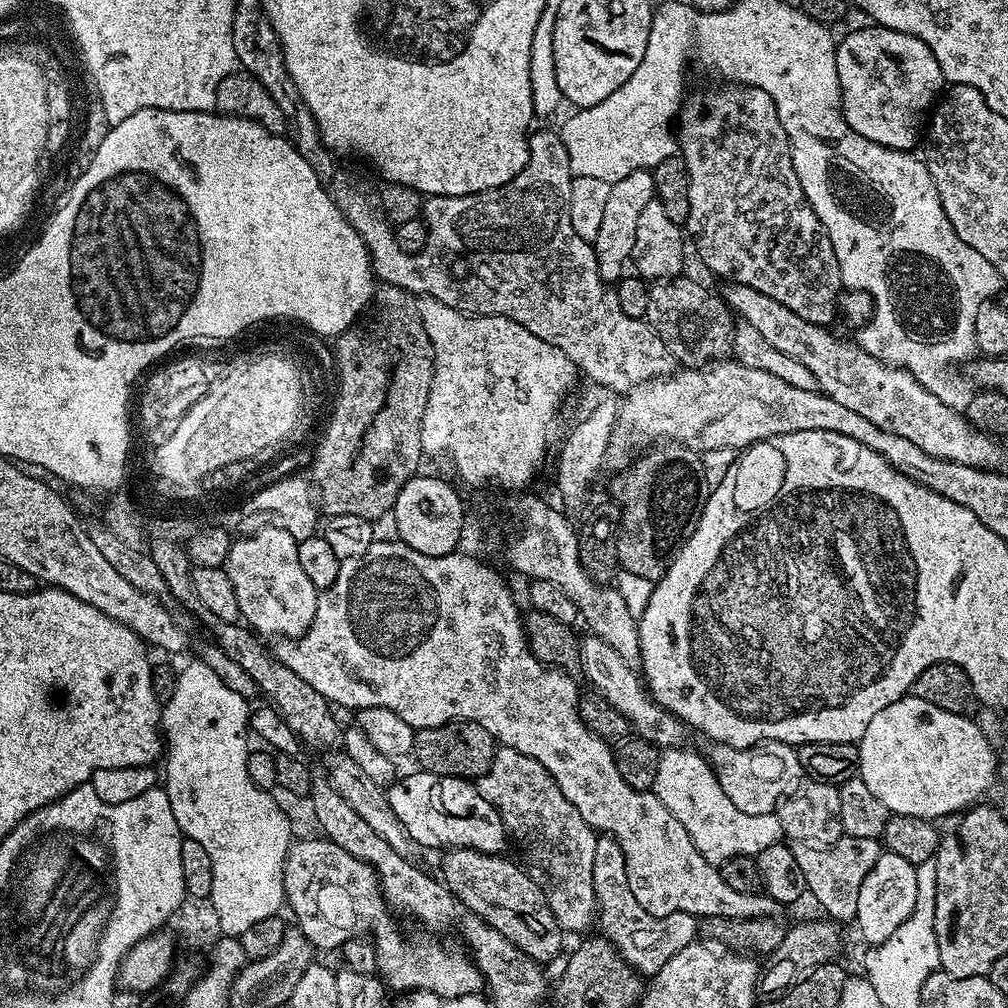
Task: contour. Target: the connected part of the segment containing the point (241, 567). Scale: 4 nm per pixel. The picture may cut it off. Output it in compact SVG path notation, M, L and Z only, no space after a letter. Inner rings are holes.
M260 528L257 532L233 539L223 569L230 582L234 582L234 594L238 598L243 623L261 637L299 638L310 622L314 622L320 601L318 590L298 562L298 541L286 530Z

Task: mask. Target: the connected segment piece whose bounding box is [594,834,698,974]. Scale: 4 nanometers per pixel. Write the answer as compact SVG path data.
M607 834L597 835L594 846L594 894L597 898L599 935L611 942L620 951L625 962L638 973L654 974L662 970L662 966L666 966L666 962L670 962L670 958L674 958L678 950L697 939L697 917L685 912L655 916L638 906L638 898L630 894L622 846L618 846L614 837Z

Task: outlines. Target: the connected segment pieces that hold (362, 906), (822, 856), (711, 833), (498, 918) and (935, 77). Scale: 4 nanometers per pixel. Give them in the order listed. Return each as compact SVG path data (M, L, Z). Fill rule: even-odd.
M297 839L288 849L288 857L284 863L284 899L287 907L289 909L292 907L292 912L296 915L295 927L311 942L313 949L336 948L340 950L348 940L357 939L358 934L372 932L371 939L376 949L376 967L389 989L425 988L438 994L445 1001L452 1000L455 996L472 996L475 992L485 991L484 976L476 967L476 961L463 947L460 949L447 948L444 944L411 944L400 933L399 926L392 921L393 913L390 911L388 901L384 898L384 891L380 888L380 879L376 876L376 870L365 860L354 858L354 854L342 850L342 846L338 846L332 840L319 839Z
M846 835L827 846L796 844L792 848L794 858L798 858L798 870L802 870L807 895L813 896L824 907L825 917L836 922L855 921L858 910L858 890L862 882L866 882L866 874L874 870L874 862L878 862L881 851L880 840Z
M687 746L665 748L658 758L658 775L654 778L651 791L657 798L686 826L686 834L690 834L690 842L698 846L698 854L706 858L706 862L717 866L725 864L735 856L754 856L766 850L766 846L781 843L784 831L780 825L779 815L742 814L730 798L713 794L708 796L710 788L710 765L703 755L691 752Z
M454 848L445 851L443 856L439 872L442 883L467 911L498 930L498 934L518 946L531 960L545 962L559 954L565 933L558 926L542 890L519 863L507 860L504 854L479 852L473 848Z
M879 26L868 27L872 28L856 28L853 32L846 33L844 37L840 36L836 45L841 110L849 126L864 138L878 142L878 146L893 148L899 152L912 152L915 149L916 139L919 136L921 139L926 113L937 103L945 87L944 75L938 66L938 58L930 54L930 46L926 46L926 42L910 34L902 34L898 30Z

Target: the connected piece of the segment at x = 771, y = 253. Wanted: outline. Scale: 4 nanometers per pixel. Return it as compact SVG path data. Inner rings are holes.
M724 82L721 88L712 88L709 92L700 92L697 96L689 95L685 99L678 113L678 152L684 157L686 162L686 170L690 178L690 214L688 215L688 223L686 225L687 235L696 243L696 248L700 251L700 256L704 259L704 264L716 276L721 276L721 281L731 282L733 284L741 284L742 286L750 286L754 290L758 290L758 294L766 294L766 298L774 298L774 302L782 302L782 306L786 306L786 310L794 310L794 314L798 314L798 318L806 318L806 322L814 322L825 326L831 325L831 320L838 316L838 301L842 295L842 283L839 274L838 258L834 254L834 246L830 246L830 238L827 236L826 229L823 228L822 222L818 218L818 214L812 208L812 204L808 201L808 196L802 190L802 182L798 182L798 174L794 170L791 160L791 146L786 130L782 128L782 122L779 121L778 110L775 109L774 102L771 101L770 95L765 90L753 88L751 85L743 82Z

